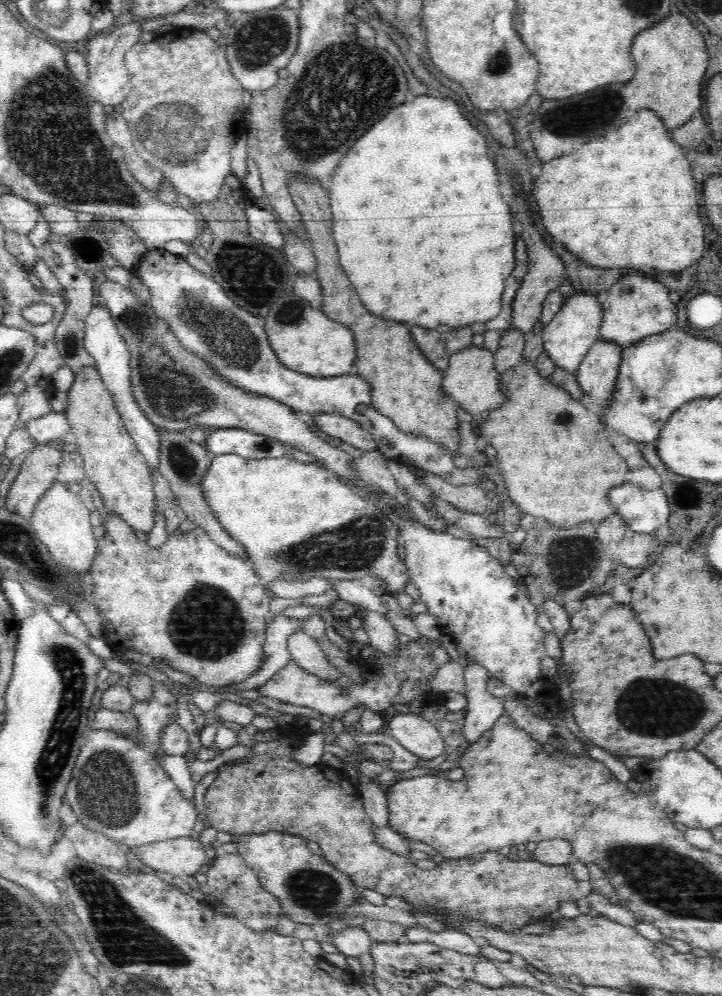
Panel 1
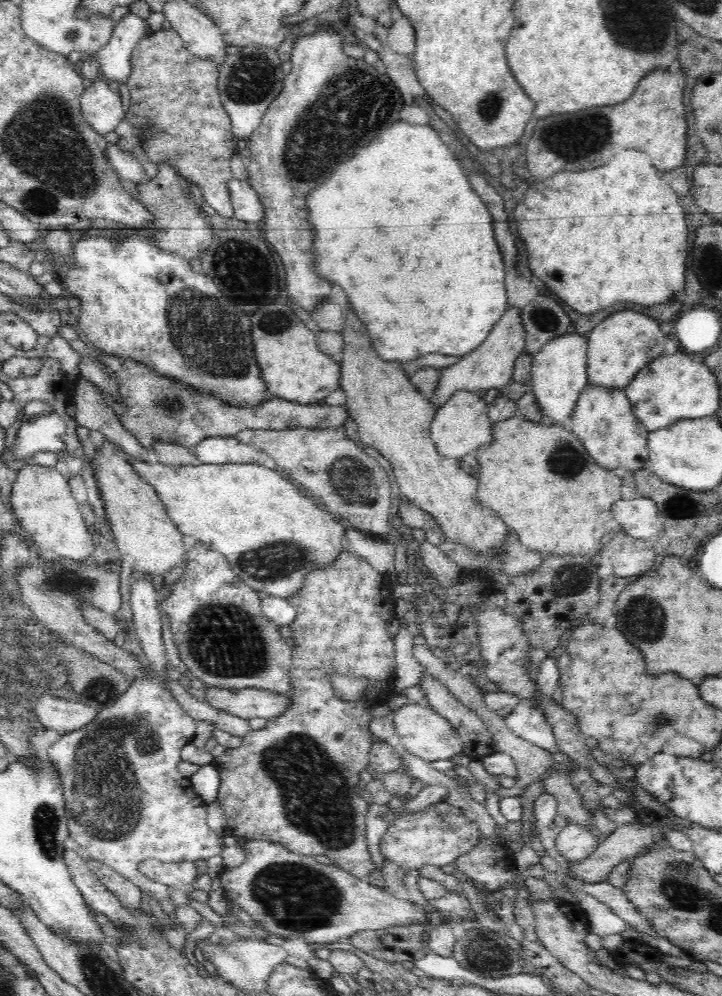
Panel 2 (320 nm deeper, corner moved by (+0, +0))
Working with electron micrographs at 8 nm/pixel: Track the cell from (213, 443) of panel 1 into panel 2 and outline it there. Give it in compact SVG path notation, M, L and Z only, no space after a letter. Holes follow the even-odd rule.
M209 436L195 444L191 448L199 463L202 464L250 464L254 463L257 466L265 467L268 469L278 470L276 463L269 454L264 451L258 450L256 447L240 442L236 437L220 437Z

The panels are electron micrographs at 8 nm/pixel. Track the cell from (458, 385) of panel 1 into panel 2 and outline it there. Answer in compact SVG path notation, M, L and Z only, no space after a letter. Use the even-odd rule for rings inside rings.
M458 390L450 396L448 403L436 411L431 424L431 439L438 454L446 458L461 458L480 446L488 446L492 440L494 423L488 418L489 406L484 398L474 392Z

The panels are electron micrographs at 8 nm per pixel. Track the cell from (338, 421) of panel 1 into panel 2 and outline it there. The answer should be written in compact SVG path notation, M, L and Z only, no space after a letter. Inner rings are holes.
M100 354L106 373L117 384L120 400L102 393L108 407L116 413L124 428L128 429L144 448L152 449L154 440L166 444L179 444L189 450L209 436L236 437L244 429L280 430L291 428L338 428L344 426L348 412L343 406L329 406L326 402L298 404L272 398L256 408L241 408L222 402L216 396L202 394L188 383L169 380L136 360Z

